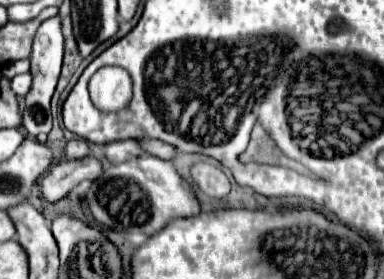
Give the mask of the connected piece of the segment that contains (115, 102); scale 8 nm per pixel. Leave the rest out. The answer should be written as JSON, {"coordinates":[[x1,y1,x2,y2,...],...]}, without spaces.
{"coordinates":[[120,66,100,68,90,84,90,100,102,112,118,112,130,104,132,98,132,78]]}

